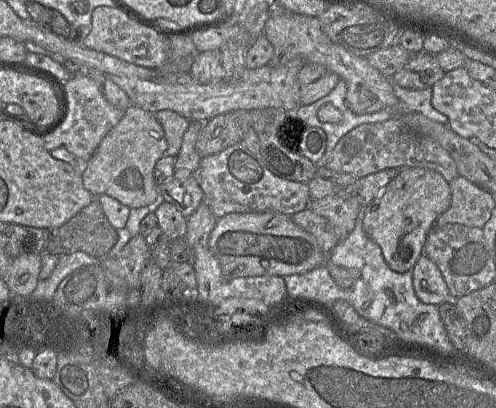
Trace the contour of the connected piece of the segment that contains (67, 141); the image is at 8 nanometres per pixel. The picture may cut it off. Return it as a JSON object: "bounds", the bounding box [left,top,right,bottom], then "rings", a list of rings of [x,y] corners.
{"bounds":[44,73,125,161],"rings":[[[72,73],[73,78],[65,82],[68,97],[68,114],[63,124],[44,138],[48,151],[65,148],[75,156],[88,161],[103,138],[123,118],[125,111],[110,104],[102,95],[95,81],[85,73]]]}

